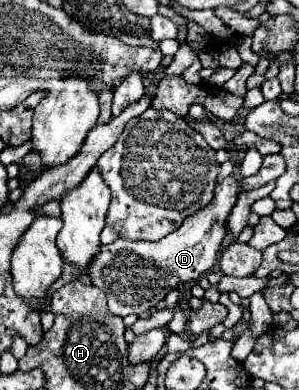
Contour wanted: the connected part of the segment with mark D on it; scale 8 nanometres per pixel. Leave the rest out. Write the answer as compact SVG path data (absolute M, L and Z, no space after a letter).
M230 175L228 179L224 179L214 193L214 199L208 207L204 207L200 213L188 217L184 221L184 225L180 229L176 229L174 233L170 233L168 237L156 241L156 243L148 243L148 241L132 241L132 239L116 239L110 245L102 245L98 255L94 255L94 259L88 263L88 277L92 281L94 287L102 289L108 297L108 309L118 315L118 317L126 317L126 315L138 315L138 311L148 311L152 305L158 305L166 293L174 287L178 287L180 283L186 281L196 281L200 275L208 273L214 263L218 261L218 249L220 243L224 239L224 229L226 229L226 219L232 211L232 207L236 205L238 199L238 181Z

